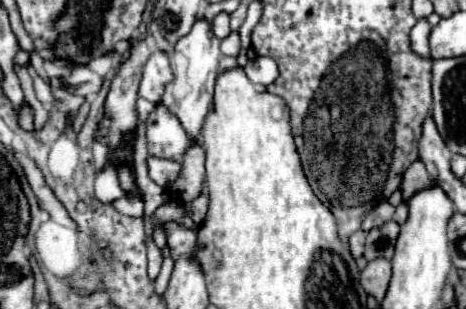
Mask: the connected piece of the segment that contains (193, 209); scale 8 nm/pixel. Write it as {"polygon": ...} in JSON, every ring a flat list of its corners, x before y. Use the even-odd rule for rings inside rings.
{"polygon":[[202,192,196,200,192,200,190,204,186,204,186,210,188,214,194,218,194,222,202,222,204,220,204,214,206,214,206,208,208,208,208,194]]}

